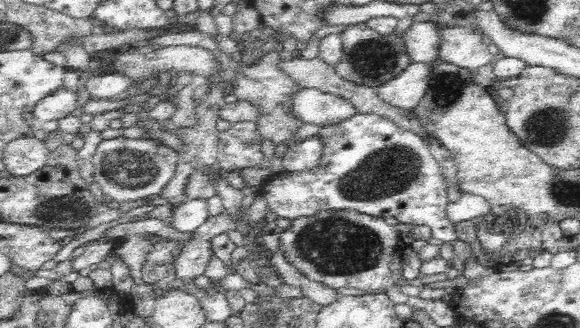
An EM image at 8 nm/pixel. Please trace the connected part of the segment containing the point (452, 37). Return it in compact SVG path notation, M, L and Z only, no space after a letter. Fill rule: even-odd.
M440 23L440 59L469 73L495 63L492 46L483 43L481 32L464 27L445 27Z

